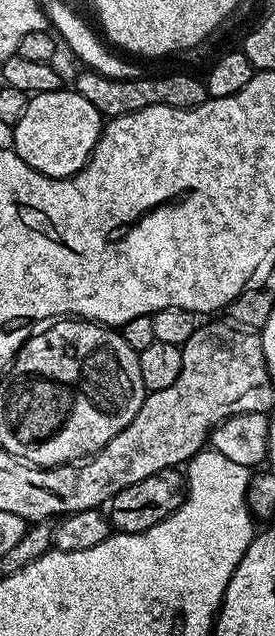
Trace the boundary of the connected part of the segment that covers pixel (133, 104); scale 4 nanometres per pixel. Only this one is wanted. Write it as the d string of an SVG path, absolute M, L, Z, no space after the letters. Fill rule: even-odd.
M85 68L81 71L83 72L75 83L77 94L83 96L83 100L89 101L105 120L139 112L148 106L190 110L207 100L204 81L200 77L192 78L189 74L161 74L158 78L144 76L137 79L113 79L92 69Z

